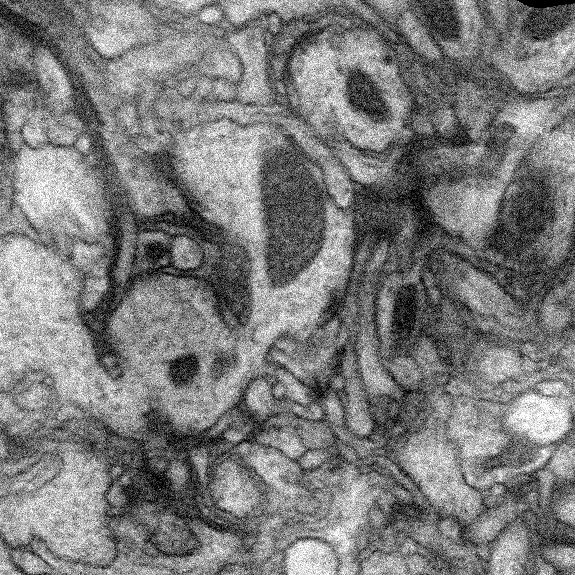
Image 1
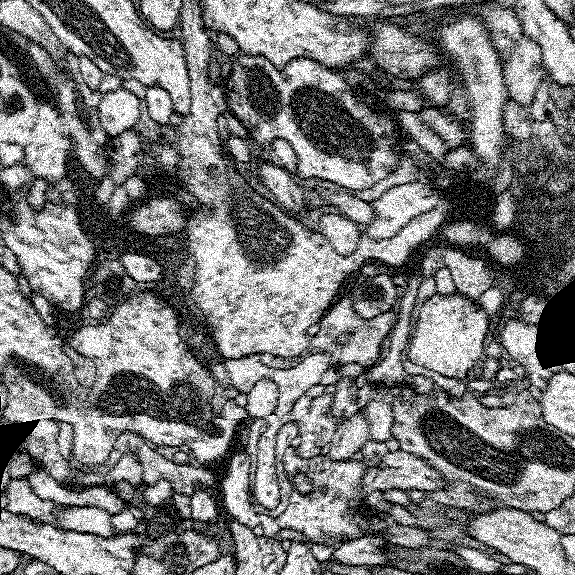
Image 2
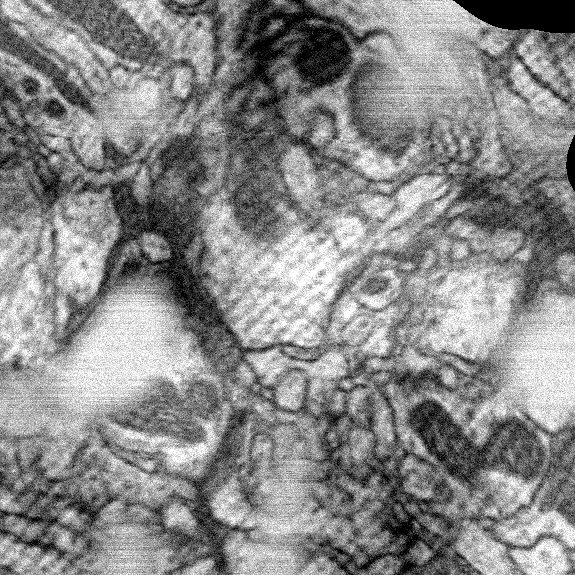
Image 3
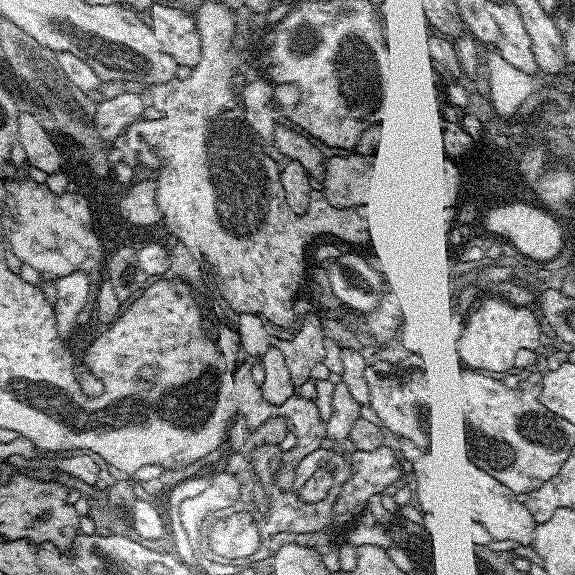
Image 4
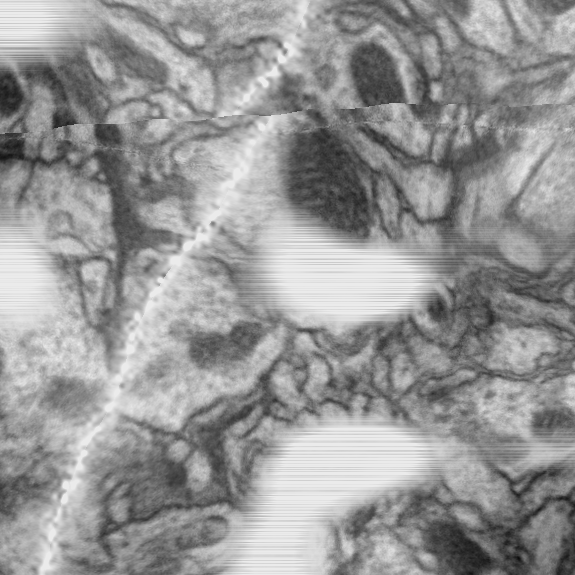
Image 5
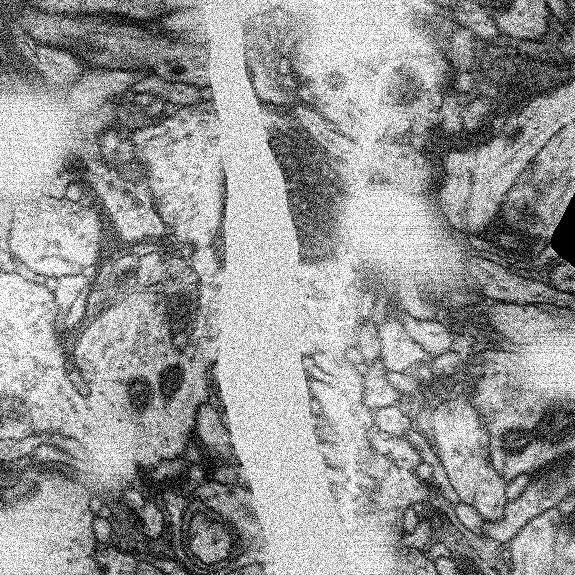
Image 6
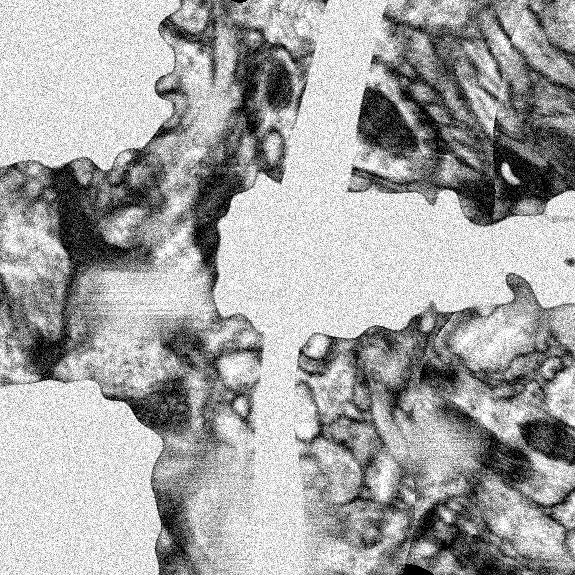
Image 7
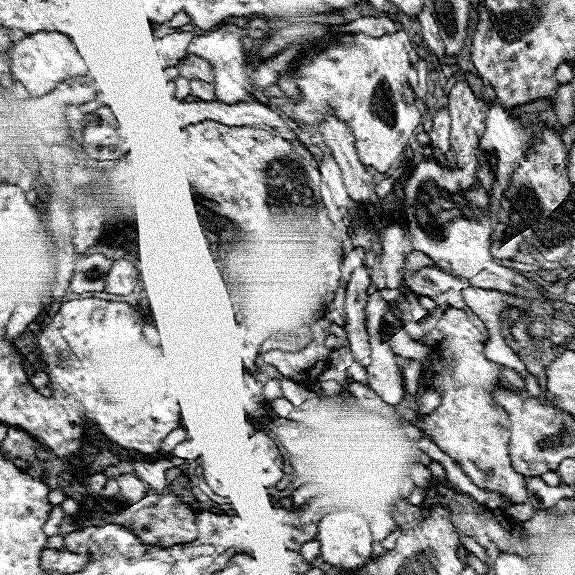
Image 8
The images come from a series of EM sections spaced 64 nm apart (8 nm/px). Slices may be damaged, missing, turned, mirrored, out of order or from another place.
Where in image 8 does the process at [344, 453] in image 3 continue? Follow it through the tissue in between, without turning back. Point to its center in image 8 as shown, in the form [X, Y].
[385, 380]

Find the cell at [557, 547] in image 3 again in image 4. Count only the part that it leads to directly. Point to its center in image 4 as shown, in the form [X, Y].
[562, 543]

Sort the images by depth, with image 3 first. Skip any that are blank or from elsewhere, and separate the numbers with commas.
3, 2, 7, 4, 5, 6, 1, 8

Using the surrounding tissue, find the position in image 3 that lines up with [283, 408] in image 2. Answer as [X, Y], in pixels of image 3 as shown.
[315, 400]

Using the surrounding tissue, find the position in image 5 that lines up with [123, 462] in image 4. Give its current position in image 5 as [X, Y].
[171, 422]

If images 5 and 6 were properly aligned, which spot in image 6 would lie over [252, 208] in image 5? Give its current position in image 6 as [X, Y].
[194, 200]

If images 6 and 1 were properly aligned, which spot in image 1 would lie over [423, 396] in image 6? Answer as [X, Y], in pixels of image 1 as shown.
[396, 430]

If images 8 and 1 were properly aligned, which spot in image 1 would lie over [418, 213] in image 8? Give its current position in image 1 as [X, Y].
[428, 184]

